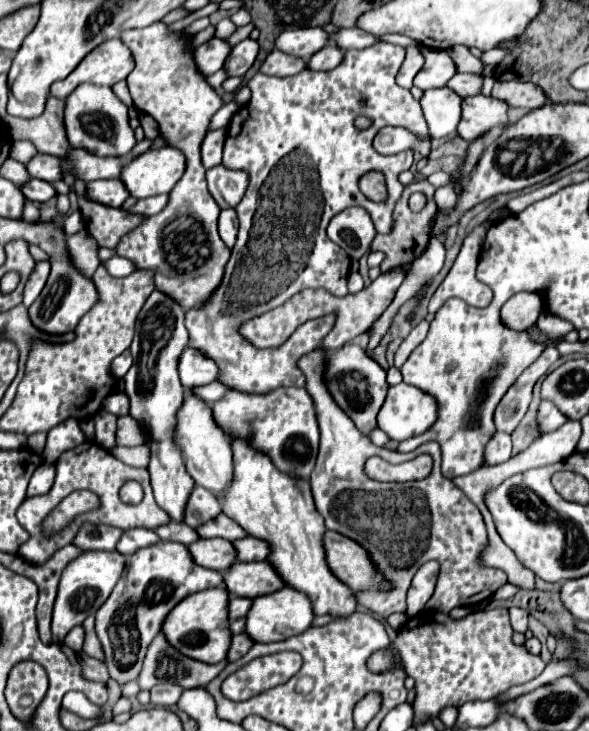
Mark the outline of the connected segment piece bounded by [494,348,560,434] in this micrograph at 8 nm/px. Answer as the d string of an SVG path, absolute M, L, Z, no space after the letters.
M548 348L542 352L542 356L528 366L518 380L512 384L512 388L504 394L504 398L500 400L496 412L494 412L494 424L496 430L512 434L514 428L518 426L518 422L522 420L522 416L528 410L528 404L532 400L532 386L536 384L536 380L540 376L544 376L548 372L548 368L558 360L558 352L554 348Z

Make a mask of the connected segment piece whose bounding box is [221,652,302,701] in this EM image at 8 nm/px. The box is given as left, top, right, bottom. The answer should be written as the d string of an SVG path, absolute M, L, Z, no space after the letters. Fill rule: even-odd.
M278 652L272 656L256 658L250 664L242 666L238 672L230 674L222 682L221 691L233 701L245 701L276 684L288 682L302 666L302 656L296 652ZM245 690L245 695L242 691ZM250 690L250 694L247 694Z

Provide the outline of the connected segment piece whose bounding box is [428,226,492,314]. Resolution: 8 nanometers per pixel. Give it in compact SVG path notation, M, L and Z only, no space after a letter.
M478 226L474 228L464 244L462 250L454 262L454 266L450 268L448 276L444 278L444 282L438 286L438 290L434 292L434 296L430 298L428 310L434 314L448 298L456 296L462 298L464 302L468 302L470 306L488 306L492 300L492 290L478 282L474 272L476 272L476 264L478 264L478 254L480 248L484 244L484 236L486 236L486 226Z

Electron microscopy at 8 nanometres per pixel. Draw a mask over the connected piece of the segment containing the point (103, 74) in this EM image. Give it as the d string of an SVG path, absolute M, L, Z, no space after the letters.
M112 38L100 48L94 48L72 72L72 76L62 82L52 84L50 94L64 100L78 84L92 82L100 86L114 86L124 80L134 70L134 58L128 46L124 46L118 38Z

